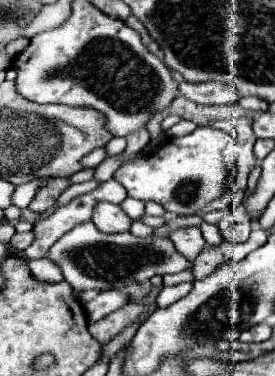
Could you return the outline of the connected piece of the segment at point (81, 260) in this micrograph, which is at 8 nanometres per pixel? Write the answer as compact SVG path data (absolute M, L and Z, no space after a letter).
M91 221L73 227L67 231L47 253L47 259L55 261L65 275L65 281L75 291L87 291L87 289L123 289L129 283L145 281L155 275L167 275L167 273L179 273L183 269L189 269L193 263L189 263L185 257L179 257L175 253L175 247L169 239L159 237L133 237L131 233L119 233L119 235L107 235L101 233Z

